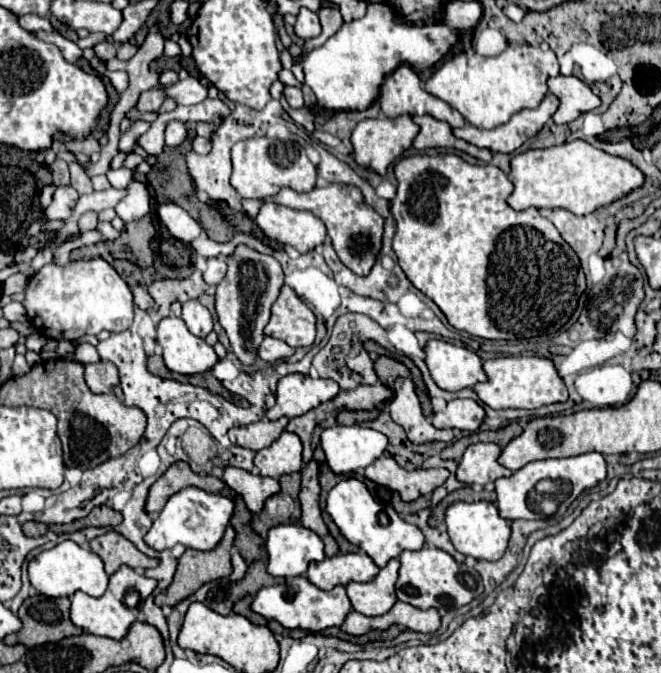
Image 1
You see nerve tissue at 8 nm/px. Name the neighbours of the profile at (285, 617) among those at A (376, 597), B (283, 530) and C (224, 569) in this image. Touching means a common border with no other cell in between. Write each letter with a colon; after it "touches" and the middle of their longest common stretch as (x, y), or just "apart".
A: touches (348, 598)
B: touches (295, 575)
C: apart

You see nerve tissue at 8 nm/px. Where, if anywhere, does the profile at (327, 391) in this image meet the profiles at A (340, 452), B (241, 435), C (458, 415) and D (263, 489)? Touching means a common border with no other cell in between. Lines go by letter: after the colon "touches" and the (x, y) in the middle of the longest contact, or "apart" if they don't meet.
A: apart
B: touches (276, 419)
C: apart
D: apart

